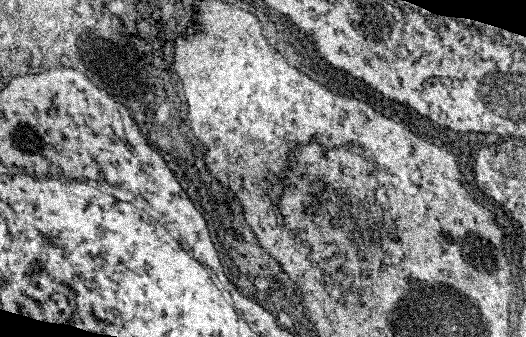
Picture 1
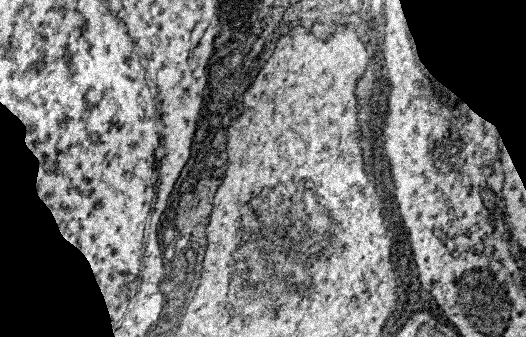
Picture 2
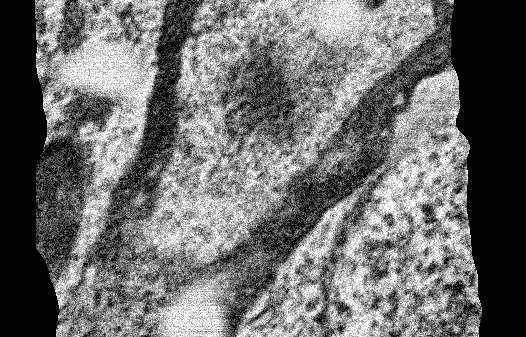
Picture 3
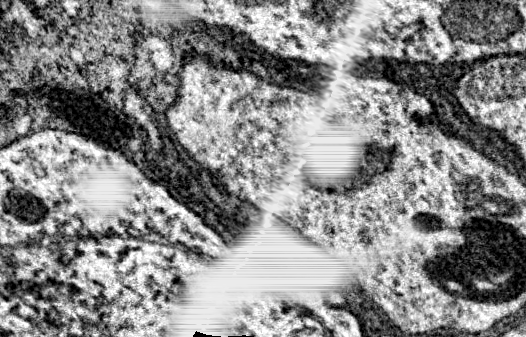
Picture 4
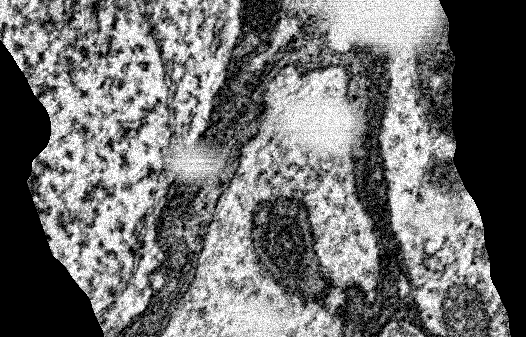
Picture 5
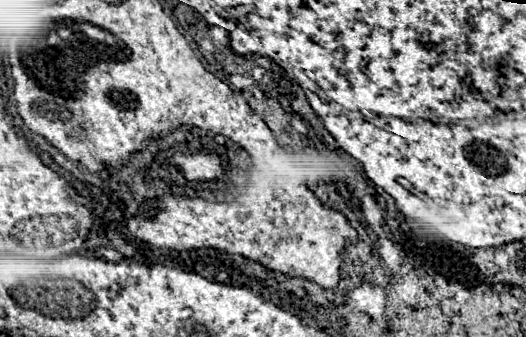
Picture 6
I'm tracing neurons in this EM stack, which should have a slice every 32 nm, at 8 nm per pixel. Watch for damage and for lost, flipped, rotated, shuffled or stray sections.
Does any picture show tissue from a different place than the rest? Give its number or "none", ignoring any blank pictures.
none

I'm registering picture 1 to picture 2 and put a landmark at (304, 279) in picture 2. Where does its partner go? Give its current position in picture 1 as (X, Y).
(372, 213)

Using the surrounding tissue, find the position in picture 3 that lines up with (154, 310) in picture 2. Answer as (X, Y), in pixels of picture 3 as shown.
(422, 87)

